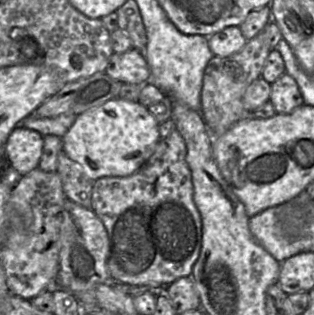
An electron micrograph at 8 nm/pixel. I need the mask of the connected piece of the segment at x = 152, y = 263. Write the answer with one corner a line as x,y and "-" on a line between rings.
173,130
166,138
161,139
150,158
135,173
126,177
103,177
93,182
91,194
91,210
103,223
108,239
109,253
107,258
107,268
110,281
127,285
152,285
167,286
172,282
183,278
191,277
194,264
196,263
202,245
202,222
200,213
193,200
193,184
191,171
186,162
186,143
177,130

